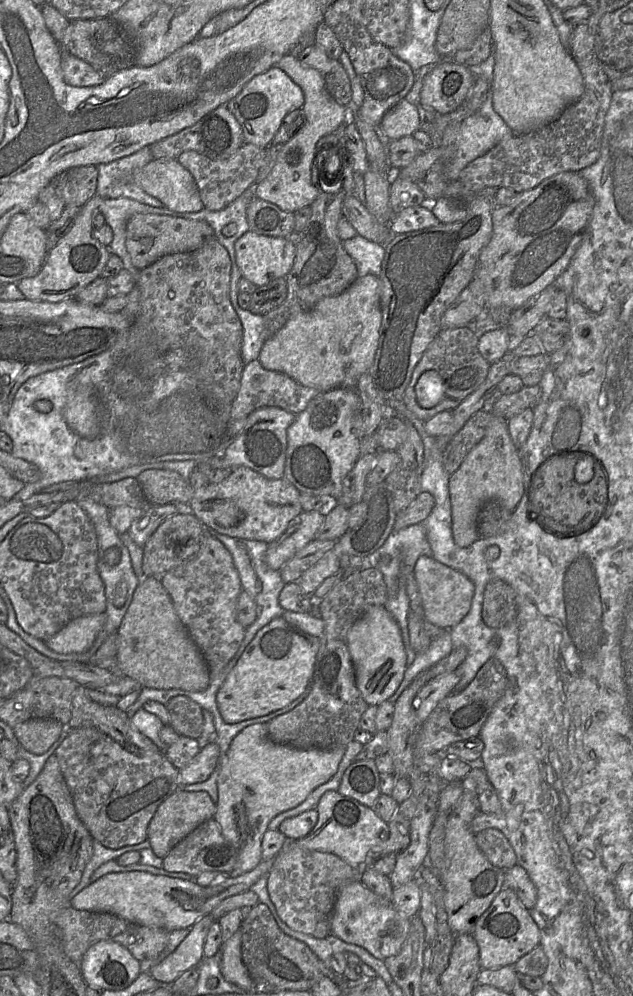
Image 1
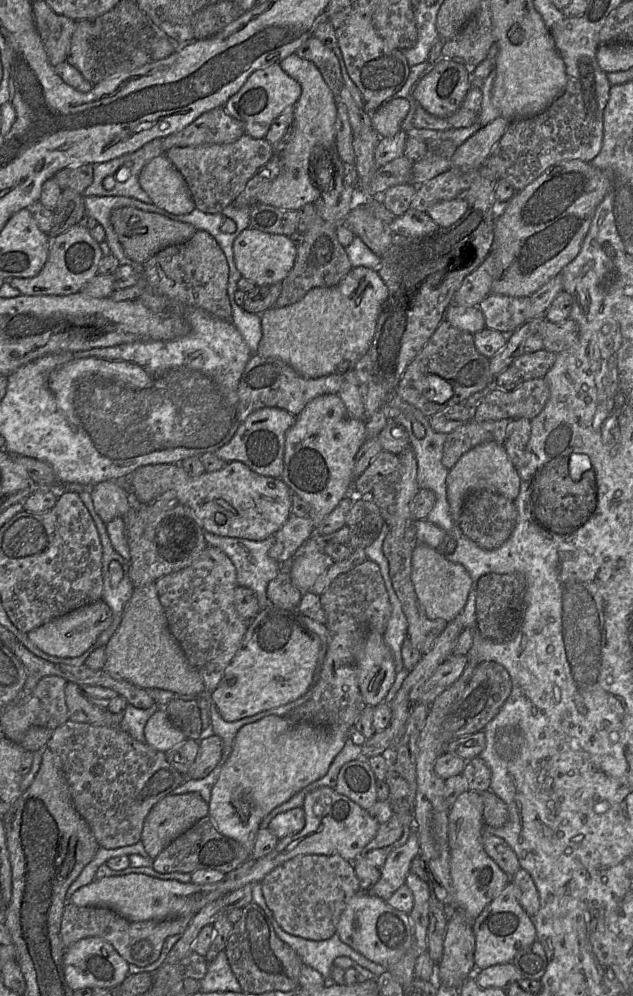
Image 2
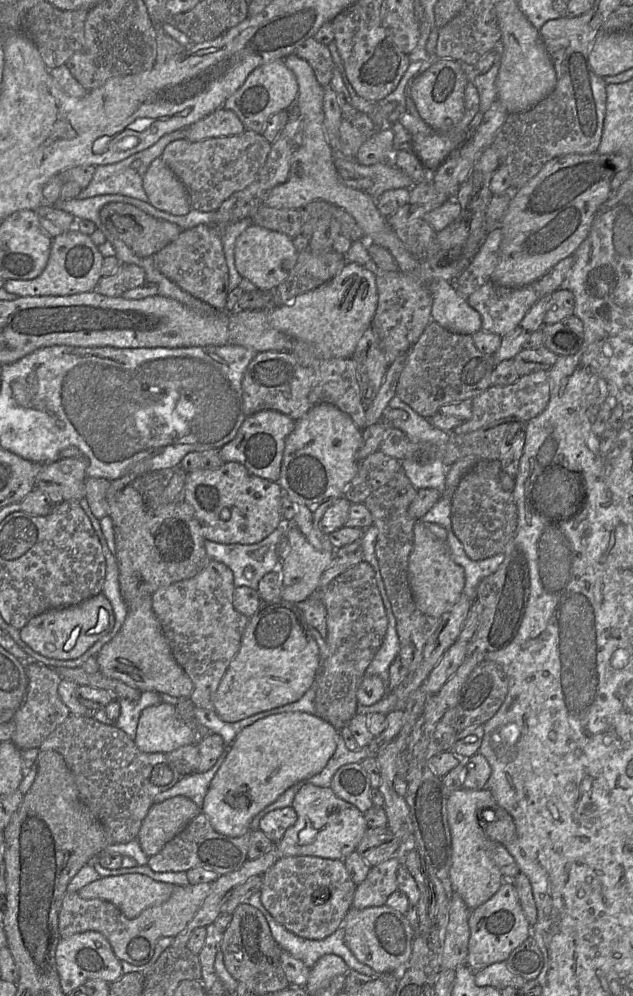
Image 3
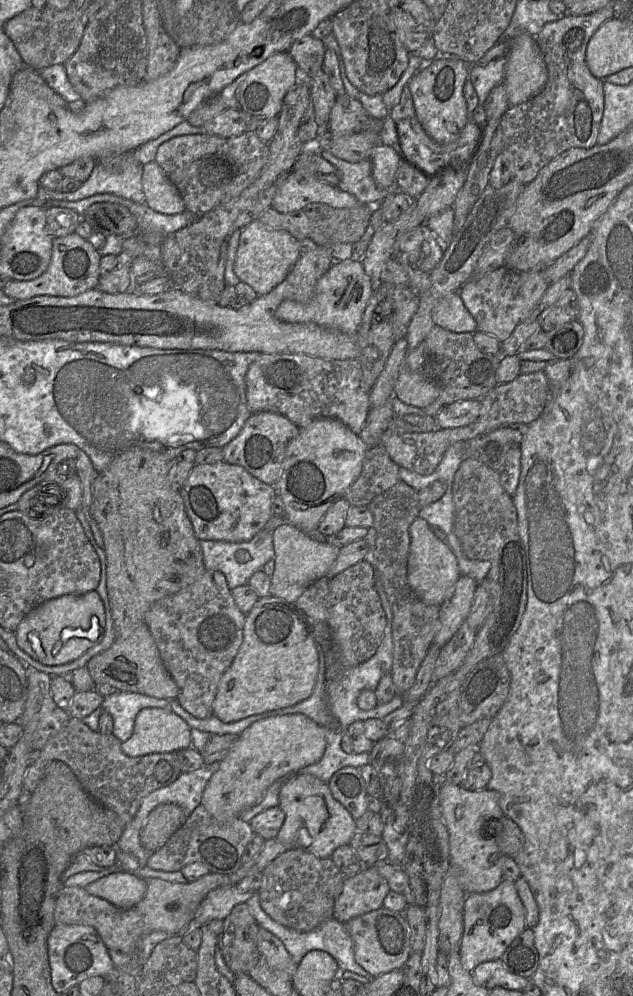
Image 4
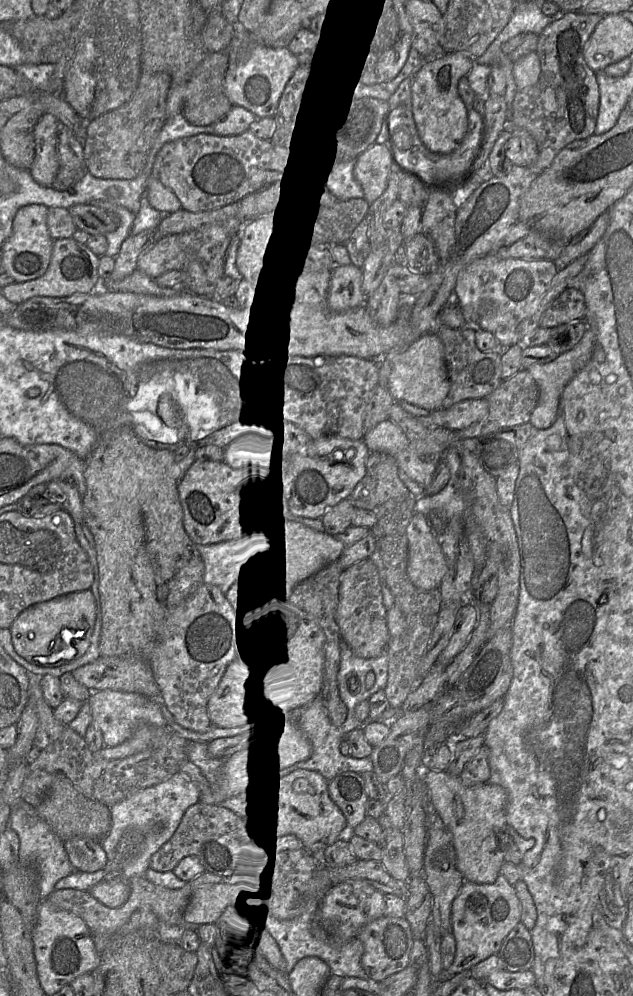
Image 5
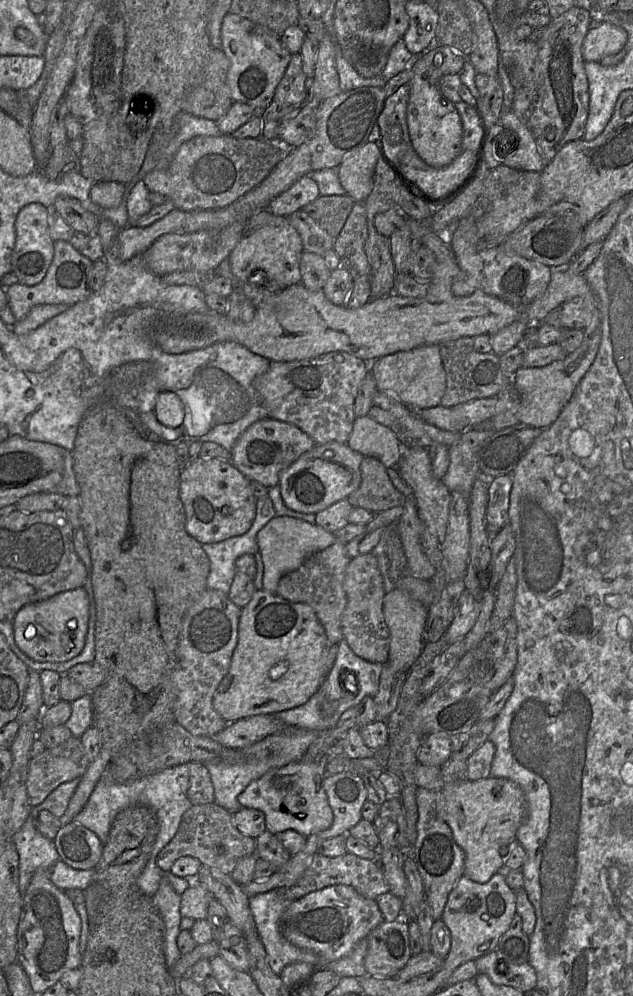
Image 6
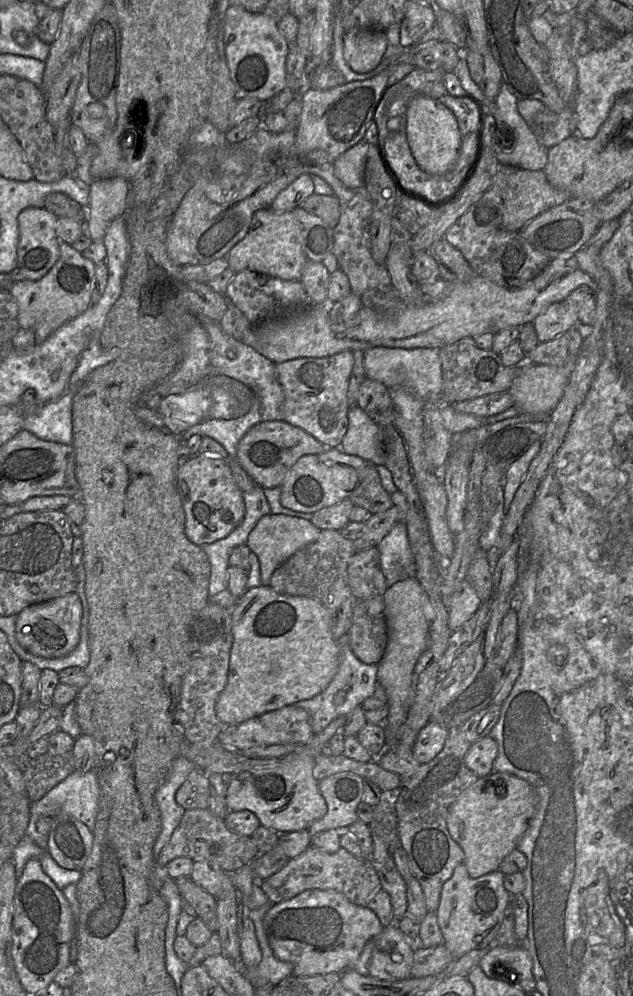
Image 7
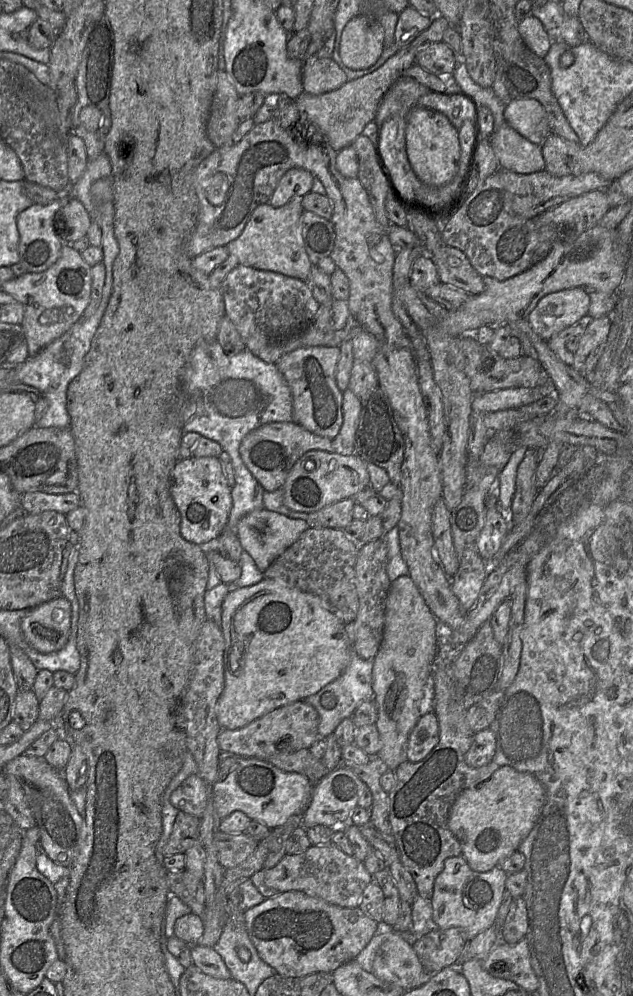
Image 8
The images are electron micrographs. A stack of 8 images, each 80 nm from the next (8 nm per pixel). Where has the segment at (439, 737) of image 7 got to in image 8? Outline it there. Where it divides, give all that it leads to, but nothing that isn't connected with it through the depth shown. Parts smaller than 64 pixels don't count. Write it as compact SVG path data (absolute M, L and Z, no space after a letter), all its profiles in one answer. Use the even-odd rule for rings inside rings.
M433 712L423 714L411 731L407 743L407 759L423 760L439 742L439 723Z

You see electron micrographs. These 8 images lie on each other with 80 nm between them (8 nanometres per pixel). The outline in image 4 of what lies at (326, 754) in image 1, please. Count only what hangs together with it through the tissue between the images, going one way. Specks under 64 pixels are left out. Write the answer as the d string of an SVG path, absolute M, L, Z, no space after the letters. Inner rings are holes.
M301 713L271 716L254 722L238 736L228 754L219 761L218 770L212 775L203 792L202 805L219 822L239 818L244 810L263 800L266 791L276 780L305 766L315 764L323 757L327 728Z

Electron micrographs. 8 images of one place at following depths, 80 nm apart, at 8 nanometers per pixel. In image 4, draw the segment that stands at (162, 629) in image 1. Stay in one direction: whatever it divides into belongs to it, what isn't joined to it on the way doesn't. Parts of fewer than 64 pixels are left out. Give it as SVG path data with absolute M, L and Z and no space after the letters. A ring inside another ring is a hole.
M146 624L140 625L128 636L118 636L108 649L91 658L86 667L96 685L110 685L115 690L159 699L175 699L179 694L179 688L164 667Z

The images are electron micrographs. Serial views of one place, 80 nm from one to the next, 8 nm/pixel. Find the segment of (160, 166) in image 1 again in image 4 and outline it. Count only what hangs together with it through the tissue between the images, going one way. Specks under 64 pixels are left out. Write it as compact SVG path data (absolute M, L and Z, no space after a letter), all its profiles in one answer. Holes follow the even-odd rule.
M155 160L144 166L142 187L145 203L154 211L169 215L186 211L179 191Z

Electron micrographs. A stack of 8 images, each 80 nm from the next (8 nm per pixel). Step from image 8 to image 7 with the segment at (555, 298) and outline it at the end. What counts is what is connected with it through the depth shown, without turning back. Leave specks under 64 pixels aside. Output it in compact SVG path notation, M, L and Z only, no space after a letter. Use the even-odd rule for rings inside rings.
M565 300L549 305L532 324L539 343L552 340L573 327L580 327L574 304L569 304Z

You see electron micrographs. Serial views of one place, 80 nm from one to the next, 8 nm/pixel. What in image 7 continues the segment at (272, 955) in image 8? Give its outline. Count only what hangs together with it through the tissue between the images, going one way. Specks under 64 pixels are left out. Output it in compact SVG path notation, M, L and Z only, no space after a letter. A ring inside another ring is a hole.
M306 890L297 896L272 904L263 926L274 955L293 964L292 975L315 976L342 973L357 961L364 946L373 940L383 926L371 909L358 906L335 890Z

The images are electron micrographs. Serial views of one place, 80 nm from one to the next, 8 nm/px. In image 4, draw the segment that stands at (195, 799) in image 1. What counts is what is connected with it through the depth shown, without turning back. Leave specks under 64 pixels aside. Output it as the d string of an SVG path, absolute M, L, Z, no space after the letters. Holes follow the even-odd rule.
M173 803L160 804L154 808L140 833L141 845L156 852L181 827L187 817L182 808Z

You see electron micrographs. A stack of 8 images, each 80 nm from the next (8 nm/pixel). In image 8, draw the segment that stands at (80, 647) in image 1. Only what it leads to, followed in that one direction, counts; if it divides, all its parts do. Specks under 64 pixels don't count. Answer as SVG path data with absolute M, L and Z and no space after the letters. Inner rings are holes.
M63 596L31 609L21 621L26 643L40 653L61 650L71 630L71 603Z

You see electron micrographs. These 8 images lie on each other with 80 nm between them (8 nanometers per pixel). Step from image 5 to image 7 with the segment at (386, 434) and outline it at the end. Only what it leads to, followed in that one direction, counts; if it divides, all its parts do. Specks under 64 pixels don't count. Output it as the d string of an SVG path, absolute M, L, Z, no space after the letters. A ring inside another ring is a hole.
M359 406L348 411L348 431L341 449L373 465L383 465L384 455L379 448L379 425Z

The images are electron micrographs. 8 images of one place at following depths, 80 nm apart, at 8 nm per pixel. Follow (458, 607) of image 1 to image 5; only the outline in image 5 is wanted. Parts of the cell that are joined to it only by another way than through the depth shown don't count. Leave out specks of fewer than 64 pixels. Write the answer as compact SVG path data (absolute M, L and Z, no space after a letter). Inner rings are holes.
M415 512L406 528L406 536L409 580L421 590L438 589L447 573L447 563L430 519Z

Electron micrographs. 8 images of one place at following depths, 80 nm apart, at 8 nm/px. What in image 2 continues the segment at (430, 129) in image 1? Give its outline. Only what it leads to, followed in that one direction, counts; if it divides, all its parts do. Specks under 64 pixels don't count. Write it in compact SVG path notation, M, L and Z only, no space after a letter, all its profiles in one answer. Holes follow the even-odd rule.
M406 98L391 99L371 113L372 126L380 137L391 137L402 130L402 123L410 111Z

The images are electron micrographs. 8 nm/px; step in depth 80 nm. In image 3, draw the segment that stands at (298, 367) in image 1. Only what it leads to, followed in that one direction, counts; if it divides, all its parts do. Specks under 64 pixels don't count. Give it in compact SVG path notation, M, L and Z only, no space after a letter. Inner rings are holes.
M347 262L344 268L341 270L341 272L329 282L311 291L308 291L306 293L297 296L289 304L285 304L283 306L271 309L268 312L267 316L268 322L271 325L271 327L284 333L293 341L291 351L281 351L281 352L291 352L294 356L298 358L298 360L303 366L309 366L312 363L319 362L321 360L352 358L361 337L369 328L372 328L372 323L378 307L378 289L376 279L377 279L377 271L374 268L367 268L359 265L358 263Z

